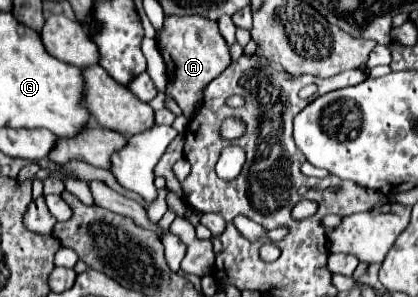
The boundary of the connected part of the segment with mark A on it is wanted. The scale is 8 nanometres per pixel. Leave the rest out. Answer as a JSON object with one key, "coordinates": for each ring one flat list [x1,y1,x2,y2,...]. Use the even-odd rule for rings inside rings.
{"coordinates":[[165,18,165,26,157,36,157,48,167,64,169,82,165,94,181,106,187,120,195,118,203,102,203,90,231,64,229,48,217,30,217,24,207,22,205,18]]}

